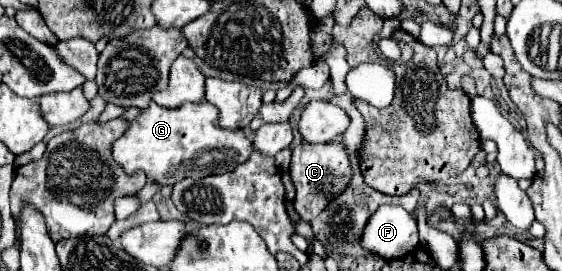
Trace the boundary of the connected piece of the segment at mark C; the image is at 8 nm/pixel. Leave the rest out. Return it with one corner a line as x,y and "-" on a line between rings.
302,142
292,150
292,162
290,162
290,176
296,186
296,198
294,198
294,210
300,214
302,220
310,222
324,210
324,206
348,186
348,180
352,180
352,170
348,156
344,152
344,146
340,142
330,144
308,144

